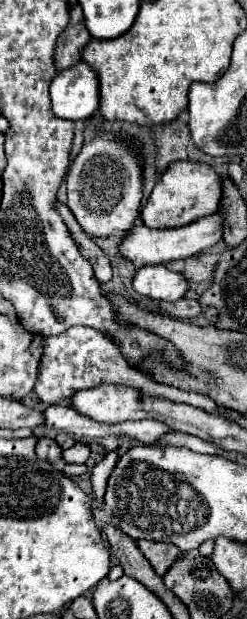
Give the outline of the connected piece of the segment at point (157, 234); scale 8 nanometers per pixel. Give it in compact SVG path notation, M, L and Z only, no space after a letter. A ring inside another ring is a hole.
M215 213L215 215L209 215L209 217L203 217L199 221L193 221L185 227L177 227L177 229L149 229L149 227L139 227L139 225L133 225L127 235L121 239L119 243L119 253L125 261L129 261L131 265L135 265L135 269L141 269L145 265L157 265L157 263L169 263L169 261L175 261L175 259L187 259L187 257L193 257L197 253L201 253L203 249L215 245L219 239L221 239L223 231L221 231L221 217Z

